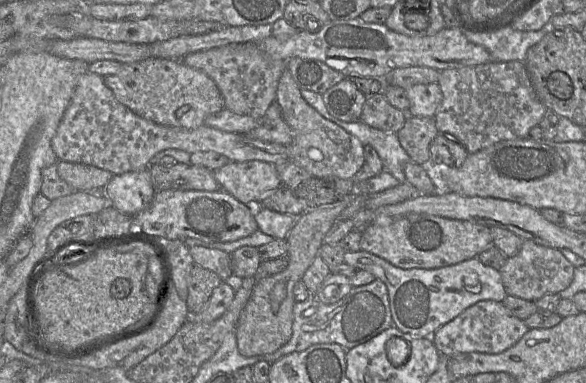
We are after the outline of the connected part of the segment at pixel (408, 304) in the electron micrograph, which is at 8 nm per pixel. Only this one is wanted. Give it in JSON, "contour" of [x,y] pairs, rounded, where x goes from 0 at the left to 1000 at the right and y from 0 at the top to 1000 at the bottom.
{"contour":[[[590,655],[587,684],[609,705],[623,705],[657,739],[674,854],[705,880],[737,877],[794,807],[823,783],[857,789],[862,760],[855,713],[826,692],[814,671],[741,702],[688,702],[631,658]]]}

